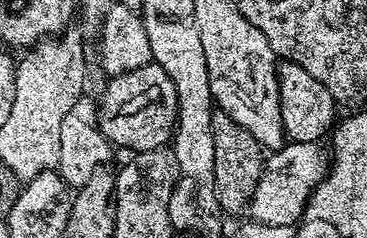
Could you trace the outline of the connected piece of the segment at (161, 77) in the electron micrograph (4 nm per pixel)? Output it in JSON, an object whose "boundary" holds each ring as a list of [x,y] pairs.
{"boundary":[[[156,62],[144,69],[132,69],[109,80],[98,103],[98,128],[115,148],[127,147],[130,153],[157,151],[174,138],[174,124],[178,122],[178,94],[172,77]]]}

